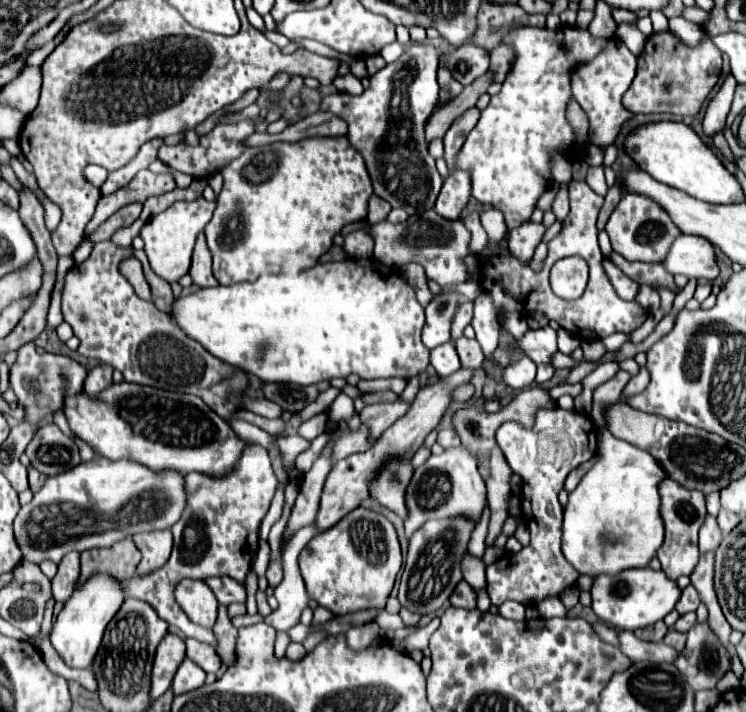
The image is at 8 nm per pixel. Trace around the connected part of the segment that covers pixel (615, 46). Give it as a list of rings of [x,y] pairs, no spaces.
[[[615,37],[615,41],[611,39],[607,49],[601,55],[597,55],[589,65],[573,71],[573,79],[571,79],[573,97],[589,117],[589,135],[591,135],[589,139],[593,145],[599,147],[613,145],[621,127],[629,119],[633,119],[633,113],[629,113],[623,107],[621,97],[629,89],[635,77],[635,69],[637,69],[637,57],[623,45],[623,41]]]

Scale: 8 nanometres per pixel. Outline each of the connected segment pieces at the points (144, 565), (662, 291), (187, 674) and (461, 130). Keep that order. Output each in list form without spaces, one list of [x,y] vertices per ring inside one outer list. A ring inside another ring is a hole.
[[[169,529],[137,533],[137,535],[133,535],[133,541],[135,541],[137,549],[143,553],[143,559],[141,559],[139,567],[137,567],[139,575],[159,569],[171,555],[173,537],[171,537]]]
[[[651,285],[651,289],[655,289],[655,291],[659,293],[659,297],[661,297],[661,307],[663,307],[663,309],[671,309],[675,293],[673,293],[669,287],[661,287],[661,285]]]
[[[185,659],[173,679],[173,693],[181,695],[201,687],[203,683],[205,683],[205,671],[199,665],[195,665],[191,659]]]
[[[471,107],[471,109],[467,109],[467,111],[449,127],[449,131],[445,133],[443,143],[445,143],[445,161],[447,161],[449,171],[455,169],[455,157],[457,157],[459,149],[463,147],[469,131],[475,127],[477,119],[479,119],[479,109]]]

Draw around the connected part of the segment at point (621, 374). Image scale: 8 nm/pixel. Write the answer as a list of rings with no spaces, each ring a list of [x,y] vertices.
[[[617,371],[617,375],[613,379],[609,379],[607,383],[599,385],[595,391],[593,391],[593,409],[591,409],[591,419],[595,421],[595,425],[599,429],[607,427],[607,421],[605,421],[605,407],[607,403],[615,403],[623,391],[623,387],[629,383],[631,375],[627,371]]]

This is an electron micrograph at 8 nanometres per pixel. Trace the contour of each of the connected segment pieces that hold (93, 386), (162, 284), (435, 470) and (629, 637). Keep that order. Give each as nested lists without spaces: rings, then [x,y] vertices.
[[[99,365],[99,367],[91,369],[89,375],[87,375],[87,379],[85,379],[83,391],[85,391],[91,399],[95,399],[101,391],[105,391],[107,387],[113,385],[111,373],[113,373],[113,369],[111,369],[109,365]]]
[[[137,251],[137,253],[135,253],[135,257],[143,263],[143,273],[145,273],[145,279],[147,279],[147,281],[149,281],[149,285],[151,285],[153,303],[159,307],[159,311],[169,313],[169,311],[171,311],[171,303],[173,303],[173,293],[171,293],[169,283],[167,283],[167,281],[163,281],[163,279],[159,279],[159,277],[151,271],[145,251]]]
[[[449,447],[441,455],[431,455],[427,463],[415,469],[413,479],[407,487],[407,505],[409,505],[409,517],[405,521],[405,535],[411,539],[411,535],[431,517],[455,517],[455,515],[467,515],[469,519],[479,521],[479,515],[485,507],[485,483],[477,471],[475,457],[467,447]]]
[[[617,631],[619,649],[631,659],[631,661],[673,661],[677,657],[677,651],[671,649],[665,643],[649,643],[637,639],[631,631]]]

